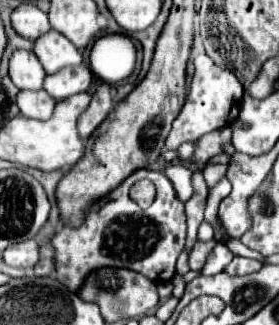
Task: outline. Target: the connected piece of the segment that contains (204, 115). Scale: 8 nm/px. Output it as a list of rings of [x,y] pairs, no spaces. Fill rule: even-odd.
[[[206,54],[194,56],[194,76],[192,76],[190,92],[184,108],[174,120],[172,130],[164,142],[166,148],[176,150],[184,142],[196,142],[200,136],[208,132],[230,126],[232,120],[238,118],[238,106],[242,104],[242,94],[244,94],[244,88],[228,70],[224,70],[222,66],[216,66]]]

